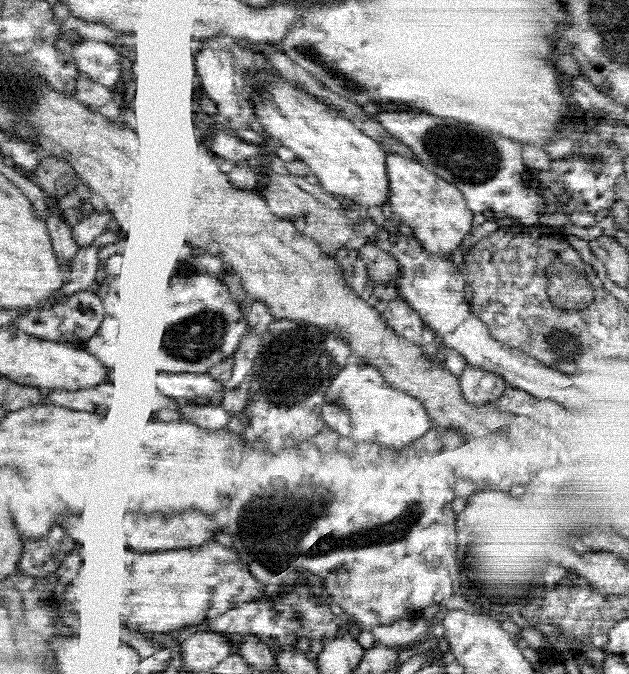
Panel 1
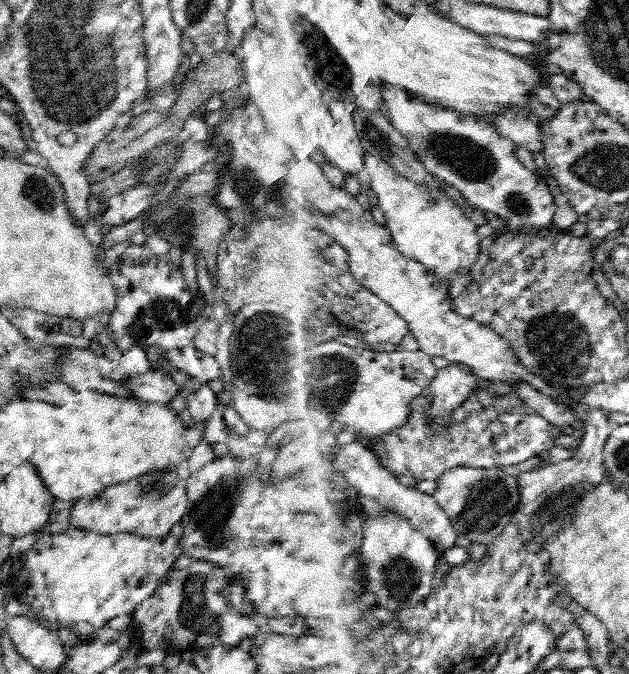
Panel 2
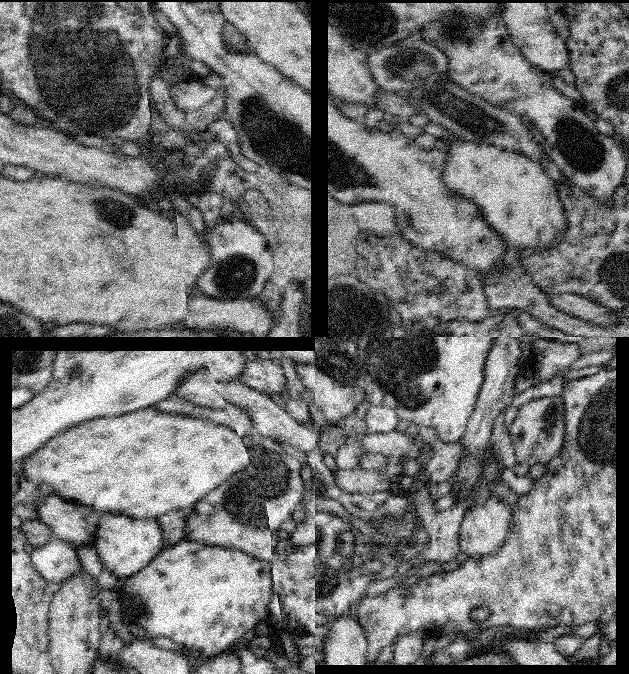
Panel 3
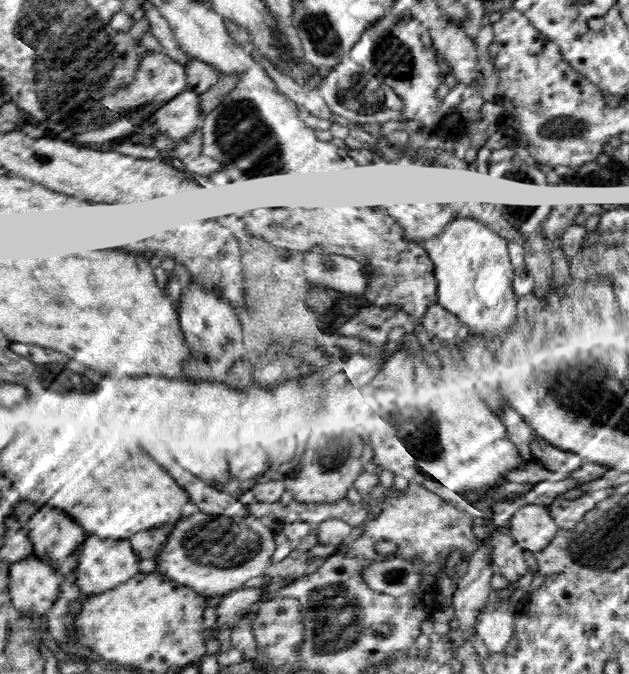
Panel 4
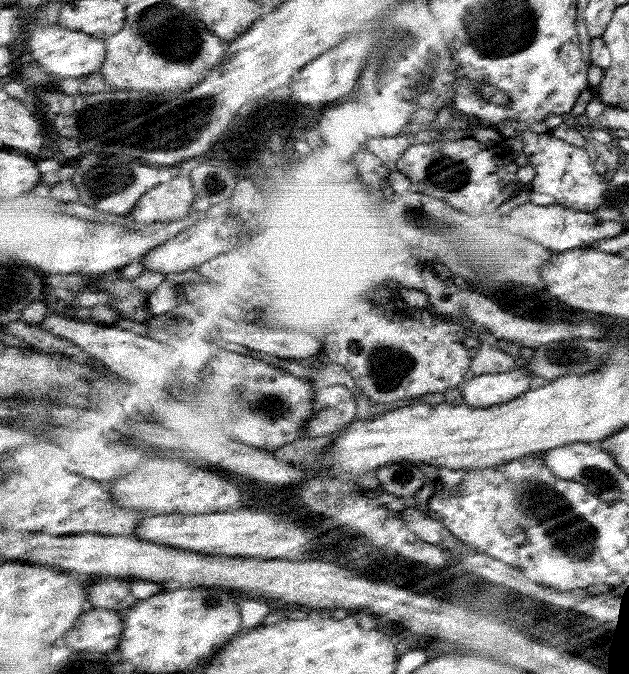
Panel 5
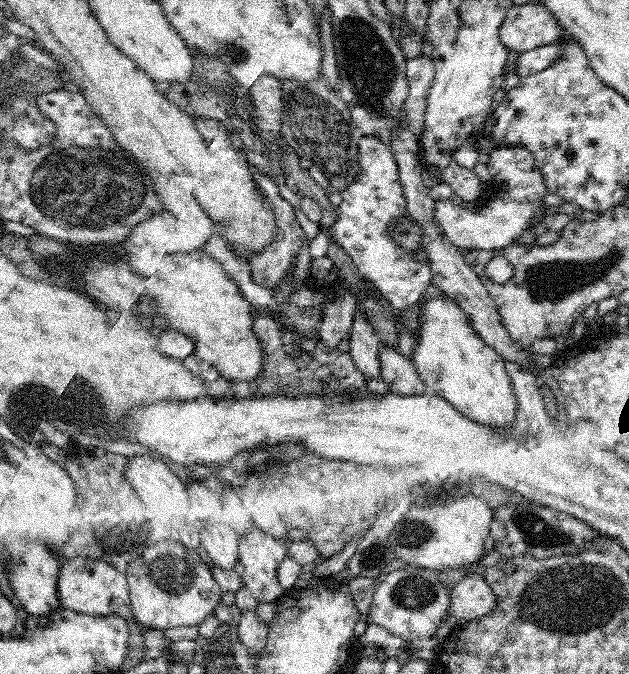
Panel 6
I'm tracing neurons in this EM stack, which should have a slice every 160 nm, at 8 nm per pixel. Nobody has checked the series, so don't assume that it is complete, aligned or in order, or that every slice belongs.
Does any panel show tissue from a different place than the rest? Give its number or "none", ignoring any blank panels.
5

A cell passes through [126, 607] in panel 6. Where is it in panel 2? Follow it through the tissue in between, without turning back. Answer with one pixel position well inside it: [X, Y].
[24, 508]

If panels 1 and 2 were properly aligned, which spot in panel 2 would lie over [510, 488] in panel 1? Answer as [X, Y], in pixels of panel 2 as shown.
[420, 473]

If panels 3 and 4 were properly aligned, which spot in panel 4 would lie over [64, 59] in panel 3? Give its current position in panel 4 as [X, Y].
[45, 44]

